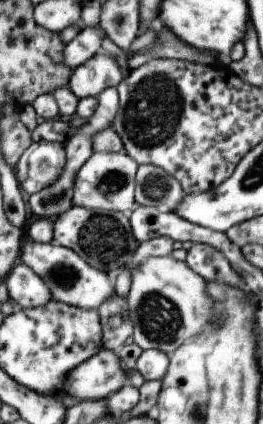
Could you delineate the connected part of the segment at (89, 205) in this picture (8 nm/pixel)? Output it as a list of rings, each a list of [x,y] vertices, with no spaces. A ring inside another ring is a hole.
[[[92,152],[74,173],[70,201],[72,206],[92,211],[120,212],[133,206],[137,163],[126,153]]]

